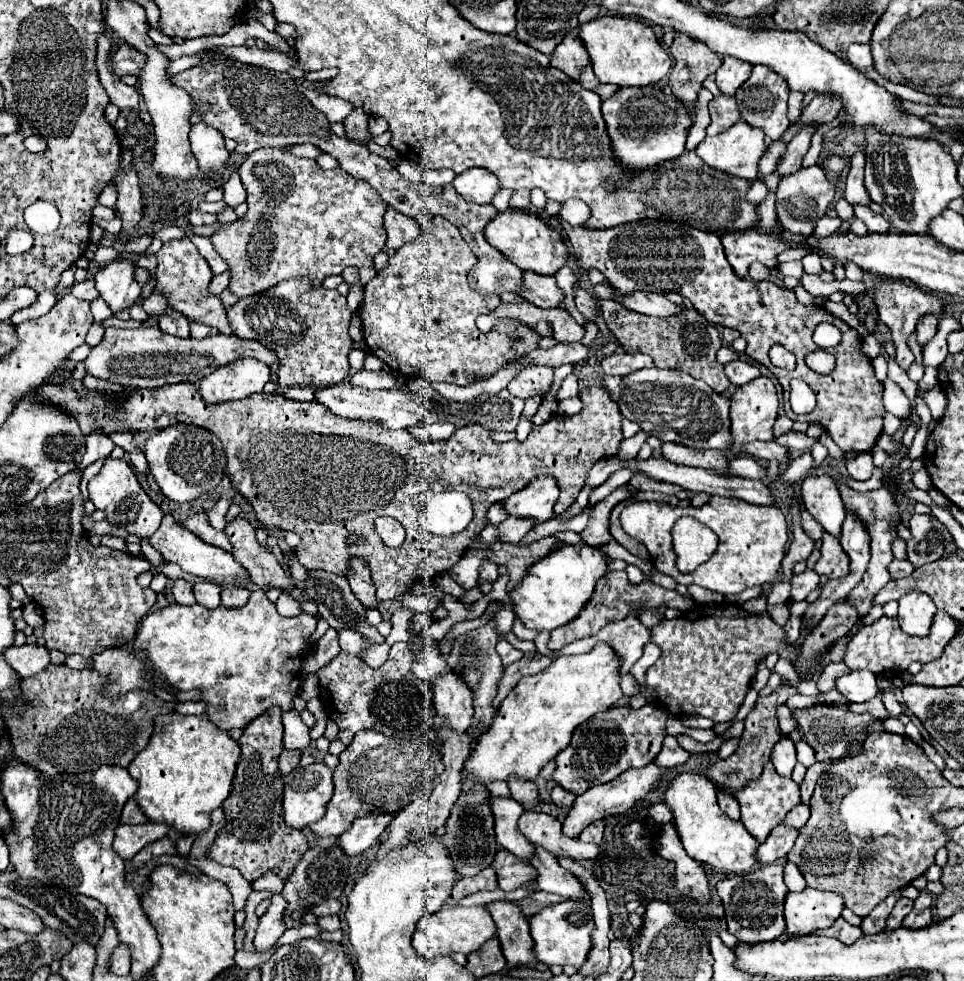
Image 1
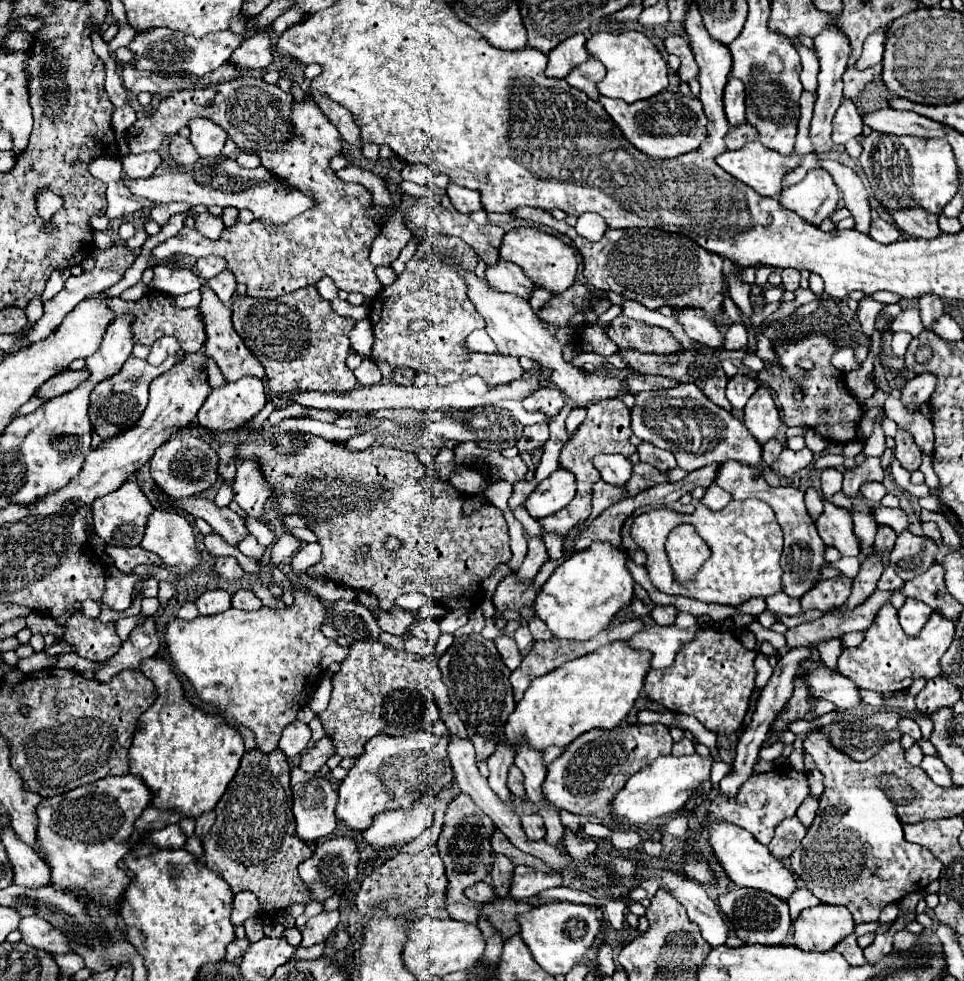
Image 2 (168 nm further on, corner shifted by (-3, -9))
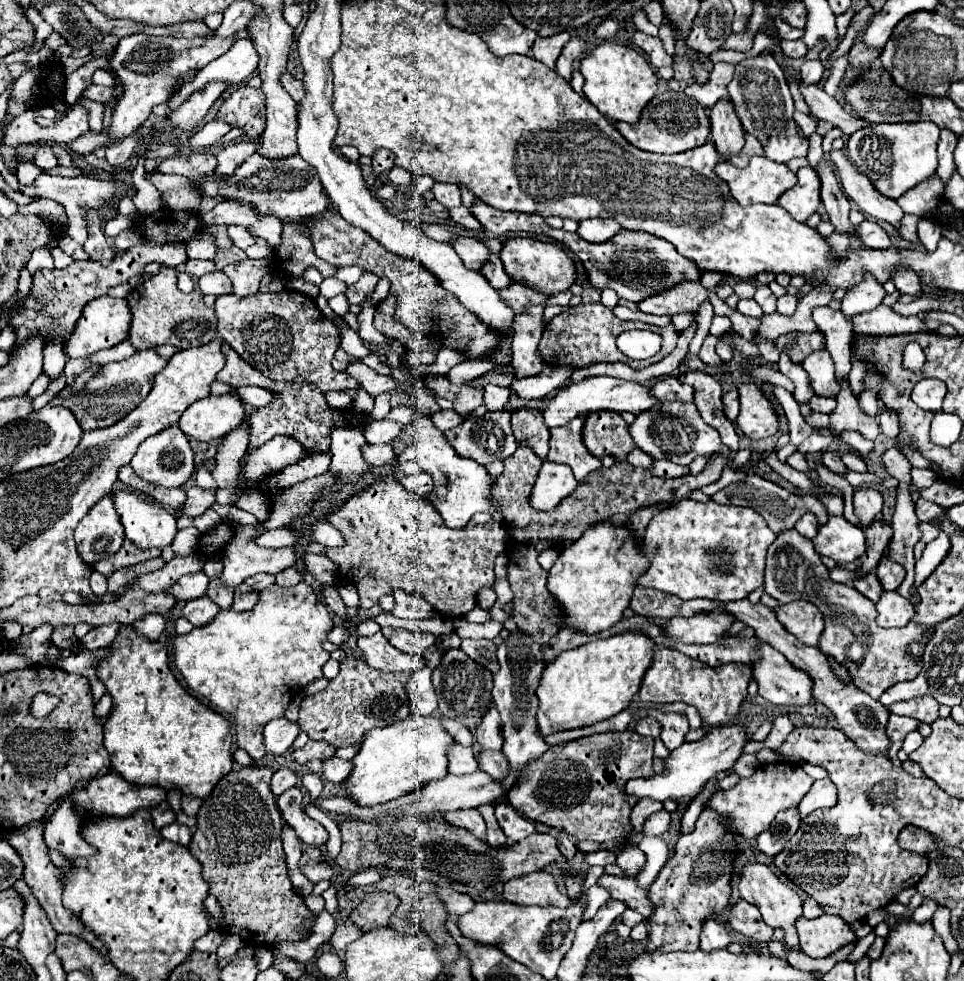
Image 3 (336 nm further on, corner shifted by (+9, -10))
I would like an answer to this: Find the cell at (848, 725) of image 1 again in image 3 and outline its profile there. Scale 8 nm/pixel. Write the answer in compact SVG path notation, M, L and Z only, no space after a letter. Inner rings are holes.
M894 714L890 716L886 732L888 732L890 740L892 740L892 748L890 748L892 756L896 756L896 754L898 754L898 750L902 748L902 742L904 742L906 734L908 734L908 732L914 732L914 730L918 730L918 722L916 722L914 718L894 716Z

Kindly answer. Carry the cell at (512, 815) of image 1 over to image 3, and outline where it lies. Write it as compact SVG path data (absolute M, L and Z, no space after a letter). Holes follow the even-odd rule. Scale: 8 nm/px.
M490 704L490 710L486 710L486 714L482 716L482 722L478 722L476 742L482 748L490 748L490 750L500 750L504 744L504 738L500 732L500 716L494 704Z

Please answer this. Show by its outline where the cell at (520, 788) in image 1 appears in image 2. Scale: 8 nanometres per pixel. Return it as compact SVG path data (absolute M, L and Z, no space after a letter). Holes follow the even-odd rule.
M512 765L510 767L510 773L508 773L508 789L510 789L510 793L514 795L514 797L518 797L518 799L524 799L526 795L526 791L524 791L524 777L522 777L522 771L516 767L516 765Z

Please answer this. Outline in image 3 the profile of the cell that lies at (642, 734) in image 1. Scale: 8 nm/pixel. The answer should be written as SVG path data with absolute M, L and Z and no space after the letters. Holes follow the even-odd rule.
M632 730L626 732L604 732L592 734L580 740L564 742L552 746L542 754L542 758L534 758L530 766L526 766L526 774L516 778L514 786L506 792L508 802L526 818L558 828L576 840L594 840L594 842L626 842L628 834L632 832L630 812L638 800L626 798L626 782L632 778L650 778L654 776L652 770L652 752L654 752L654 738L640 736Z

